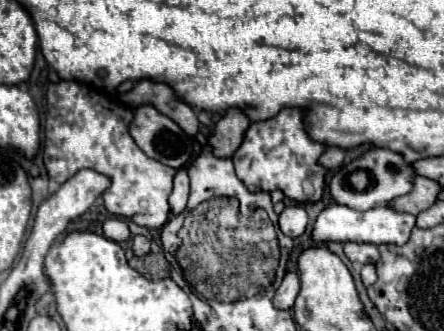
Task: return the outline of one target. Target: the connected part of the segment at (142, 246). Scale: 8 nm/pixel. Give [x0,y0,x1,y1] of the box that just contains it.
[132,236,150,256]

